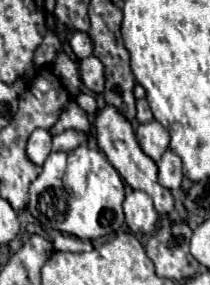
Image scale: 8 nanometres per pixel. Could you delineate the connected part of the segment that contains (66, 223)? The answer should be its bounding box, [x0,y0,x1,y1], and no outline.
[30,146,124,240]

